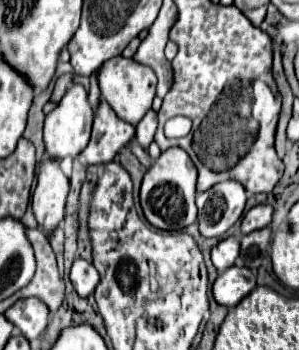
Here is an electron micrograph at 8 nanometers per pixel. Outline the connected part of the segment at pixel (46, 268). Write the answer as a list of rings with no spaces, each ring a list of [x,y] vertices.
[[[26,227],[26,235],[36,255],[36,273],[32,283],[24,287],[24,297],[38,297],[50,313],[56,313],[64,301],[64,281],[58,275],[54,251],[42,231]]]

